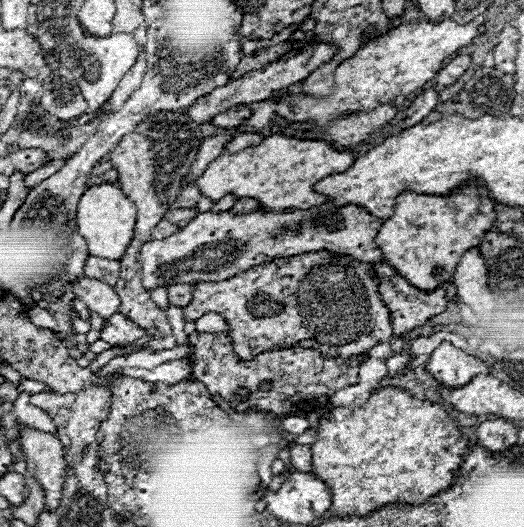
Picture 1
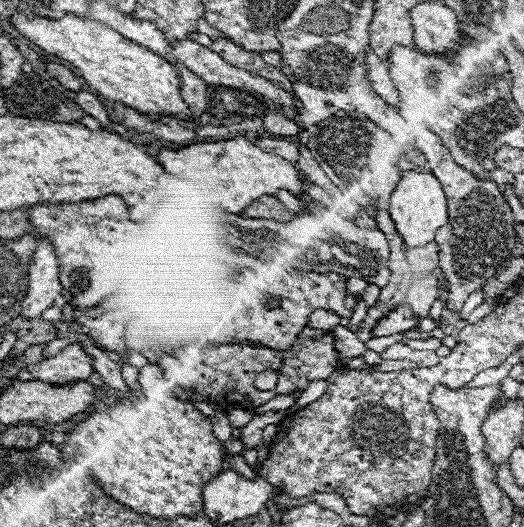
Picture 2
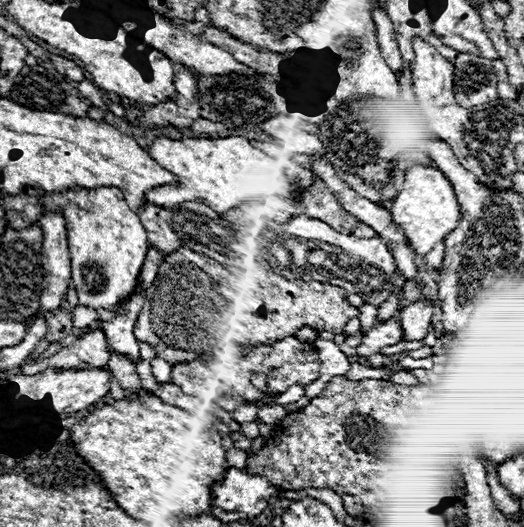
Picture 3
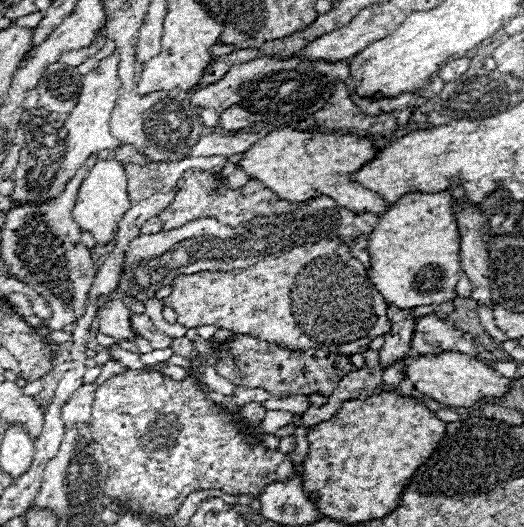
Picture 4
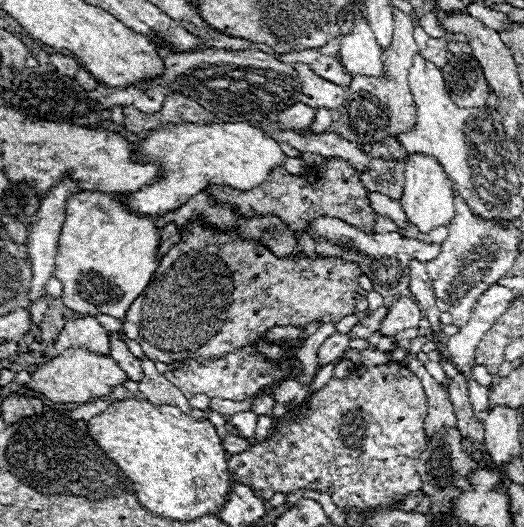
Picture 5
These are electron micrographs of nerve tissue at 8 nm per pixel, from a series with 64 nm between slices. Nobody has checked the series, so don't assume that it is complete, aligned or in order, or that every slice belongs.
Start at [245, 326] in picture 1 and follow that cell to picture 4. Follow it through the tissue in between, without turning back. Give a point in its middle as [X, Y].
[317, 296]

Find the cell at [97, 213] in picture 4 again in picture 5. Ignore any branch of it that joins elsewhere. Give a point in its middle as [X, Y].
[429, 198]

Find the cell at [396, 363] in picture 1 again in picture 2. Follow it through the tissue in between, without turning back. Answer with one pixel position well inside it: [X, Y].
[130, 375]

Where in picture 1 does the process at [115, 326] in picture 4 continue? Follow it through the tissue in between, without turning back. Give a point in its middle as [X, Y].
[100, 299]

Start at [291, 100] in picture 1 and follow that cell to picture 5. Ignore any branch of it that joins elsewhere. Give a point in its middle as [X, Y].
[54, 14]

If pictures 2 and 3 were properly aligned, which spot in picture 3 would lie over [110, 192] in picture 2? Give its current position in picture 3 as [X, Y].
[110, 182]

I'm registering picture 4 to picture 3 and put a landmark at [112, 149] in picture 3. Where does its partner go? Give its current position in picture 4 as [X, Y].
[408, 155]

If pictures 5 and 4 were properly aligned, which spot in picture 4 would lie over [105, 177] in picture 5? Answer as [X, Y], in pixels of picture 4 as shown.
[416, 179]

